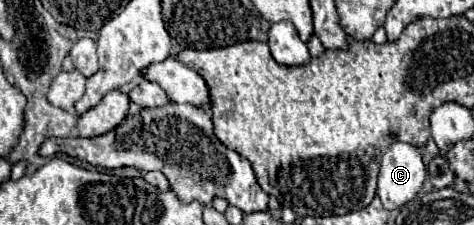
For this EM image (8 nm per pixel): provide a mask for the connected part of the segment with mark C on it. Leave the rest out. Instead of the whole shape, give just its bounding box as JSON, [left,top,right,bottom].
[378,143,426,209]

